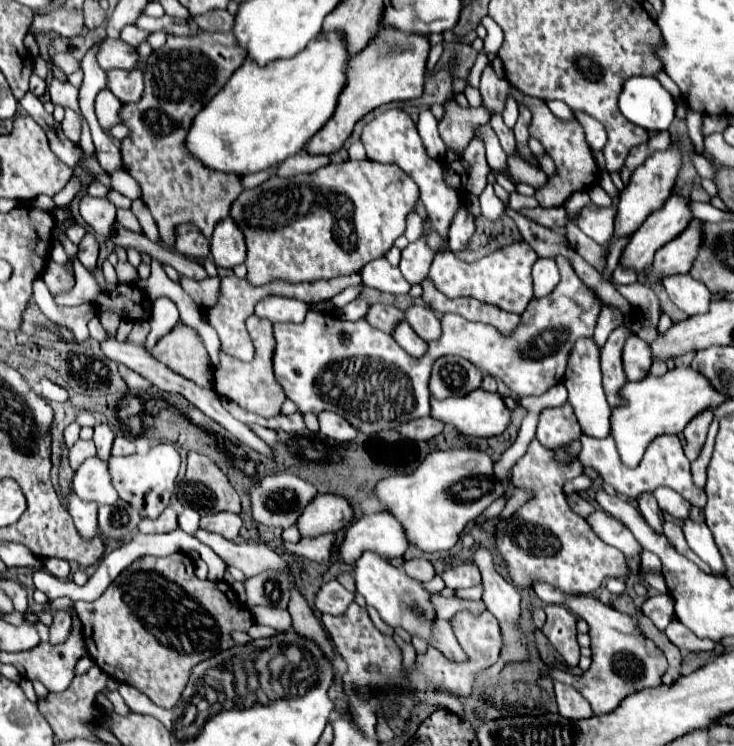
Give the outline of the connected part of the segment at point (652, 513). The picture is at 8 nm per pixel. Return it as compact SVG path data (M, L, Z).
M641 493L635 501L637 501L637 507L639 507L641 515L645 517L645 521L647 521L655 531L661 531L659 507L657 507L657 501L655 501L653 493Z

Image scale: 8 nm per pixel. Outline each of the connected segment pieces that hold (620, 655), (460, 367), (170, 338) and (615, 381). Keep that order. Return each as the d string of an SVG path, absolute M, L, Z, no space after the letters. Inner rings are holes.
M535 583L533 591L545 603L555 603L555 605L563 603L571 611L579 613L581 619L587 621L589 637L591 637L591 653L593 653L591 667L583 675L571 675L571 673L551 669L551 667L547 667L547 669L555 681L575 687L589 701L595 715L611 713L619 705L619 701L623 697L627 697L629 693L661 685L661 677L667 671L667 659L653 641L649 641L647 637L643 637L639 633L635 619L611 609L611 605L605 605L595 597L587 597L587 595L563 597L563 593L549 587L547 583Z
M445 355L433 363L429 391L433 397L463 397L481 385L481 371L467 359Z
M179 323L171 333L157 341L153 351L155 357L175 369L175 373L195 381L201 387L211 387L213 365L201 335L193 327Z
M615 327L607 339L607 343L601 349L601 371L603 371L603 387L605 395L611 407L621 405L621 399L617 397L621 385L625 383L623 377L623 363L621 363L621 349L623 341L631 335L629 329L625 327Z

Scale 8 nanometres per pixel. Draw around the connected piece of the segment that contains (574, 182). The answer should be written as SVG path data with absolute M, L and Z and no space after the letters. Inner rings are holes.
M511 87L511 97L515 97L517 103L521 105L527 105L533 113L533 119L531 119L531 125L529 125L529 133L531 137L535 137L537 141L543 143L547 155L555 161L557 165L557 175L549 177L549 183L541 189L535 191L535 199L539 201L539 205L543 209L551 209L551 207L561 207L567 197L571 197L571 193L575 191L583 191L583 189L589 189L591 185L595 185L599 181L599 169L595 165L595 159L591 155L591 149L587 145L587 139L585 139L585 133L583 133L583 127L577 123L577 121L559 121L551 111L549 107L545 105L545 101L541 99L535 99L535 97L529 97L525 93L521 93L519 89Z

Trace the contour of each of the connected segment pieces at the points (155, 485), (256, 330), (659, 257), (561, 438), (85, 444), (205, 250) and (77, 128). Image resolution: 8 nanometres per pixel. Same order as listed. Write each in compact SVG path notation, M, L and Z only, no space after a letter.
M159 443L151 447L147 455L127 455L127 457L109 457L109 469L113 487L117 489L119 497L139 509L143 517L159 517L163 509L169 505L175 493L175 481L179 473L181 457L171 443Z
M251 315L246 320L246 328L253 343L255 343L255 349L257 349L255 359L251 363L241 363L241 361L235 361L233 357L229 357L225 353L219 353L219 367L215 369L213 389L219 395L235 401L239 407L243 407L247 411L253 411L253 413L263 415L263 417L275 417L281 411L281 405L285 403L287 395L273 373L273 353L275 353L273 325L269 321L261 321L259 317Z
M691 219L685 231L655 253L655 263L647 271L649 281L659 281L667 273L689 273L703 245L703 221Z
M565 403L561 407L541 411L535 439L547 449L555 449L567 441L579 439L581 434L580 425L571 405Z
M79 439L71 449L69 449L69 465L75 469L79 467L87 457L93 457L95 455L95 443L89 439Z
M181 225L177 229L175 249L185 257L191 257L197 261L203 261L209 257L209 241L193 225Z
M65 109L65 119L61 123L63 133L67 135L67 139L71 139L75 145L79 145L81 139L81 117L79 113L75 113L73 109Z

